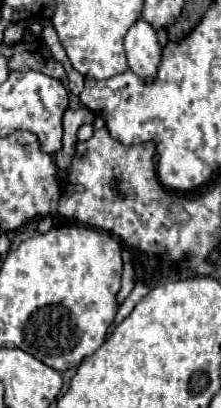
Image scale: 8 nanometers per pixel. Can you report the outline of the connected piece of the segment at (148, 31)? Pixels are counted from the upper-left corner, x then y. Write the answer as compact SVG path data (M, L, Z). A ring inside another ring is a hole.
M142 18L136 20L124 38L124 48L130 70L144 80L152 80L162 58L162 48L158 44L154 28Z

